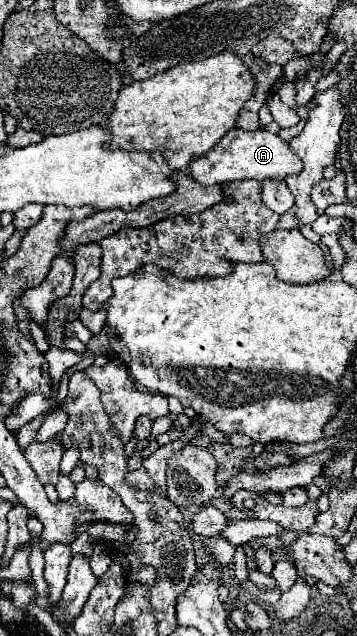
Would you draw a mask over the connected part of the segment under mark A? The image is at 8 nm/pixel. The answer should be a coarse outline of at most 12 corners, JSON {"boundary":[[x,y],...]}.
{"boundary":[[230,129],[192,157],[200,185],[284,179],[302,171],[266,129]]}

